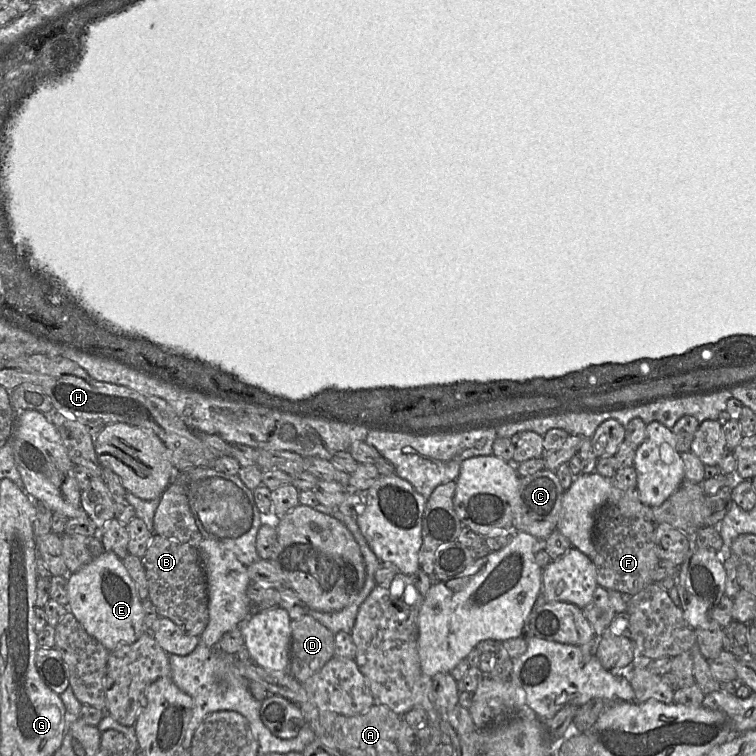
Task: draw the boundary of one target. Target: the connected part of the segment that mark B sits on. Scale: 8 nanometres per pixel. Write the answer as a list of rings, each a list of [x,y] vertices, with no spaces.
[[[153,535],[141,558],[148,582],[149,599],[158,615],[172,620],[188,634],[200,637],[208,620],[208,592],[203,556],[197,546]]]

